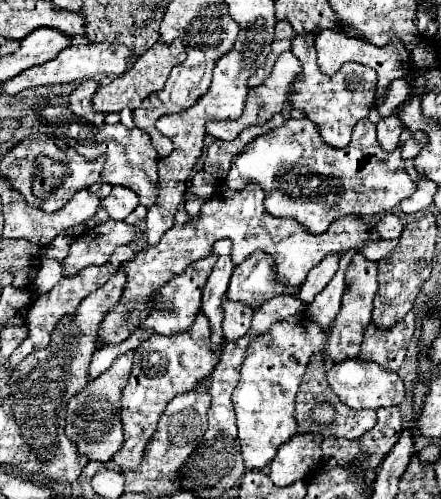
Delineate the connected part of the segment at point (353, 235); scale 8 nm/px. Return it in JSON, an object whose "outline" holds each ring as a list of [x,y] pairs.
{"outline":[[[249,183],[241,191],[233,191],[227,187],[219,187],[217,193],[203,203],[199,215],[189,219],[183,225],[175,225],[169,229],[157,245],[141,249],[133,261],[121,265],[127,275],[127,283],[123,287],[119,303],[105,315],[105,321],[97,329],[97,349],[101,345],[117,345],[129,339],[153,311],[151,295],[155,295],[163,285],[167,285],[173,275],[181,275],[191,263],[211,255],[213,243],[219,239],[231,239],[231,261],[235,265],[241,264],[249,253],[265,251],[275,259],[275,275],[283,285],[301,287],[307,279],[307,273],[319,265],[327,255],[343,255],[347,251],[361,251],[365,243],[379,241],[379,233],[373,225],[365,223],[357,215],[347,215],[335,221],[323,235],[309,233],[299,221],[273,217],[263,207],[263,189],[255,183]]]}

